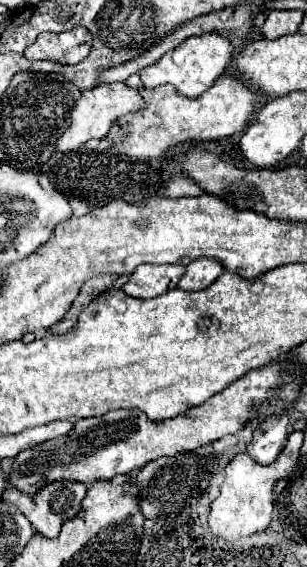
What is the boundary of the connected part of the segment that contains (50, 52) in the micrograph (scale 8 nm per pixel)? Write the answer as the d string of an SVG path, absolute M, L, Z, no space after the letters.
M72 28L66 32L46 32L40 34L38 40L26 48L28 60L56 60L62 64L78 64L82 62L92 48L92 36L86 28Z

